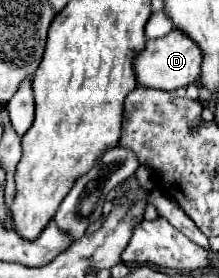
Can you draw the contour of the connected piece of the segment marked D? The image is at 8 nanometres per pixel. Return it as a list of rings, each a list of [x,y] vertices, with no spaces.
[[[170,31],[166,37],[150,39],[146,47],[134,57],[136,81],[142,87],[152,87],[160,91],[176,91],[198,81],[200,75],[200,51],[192,39],[180,35],[180,31]]]

